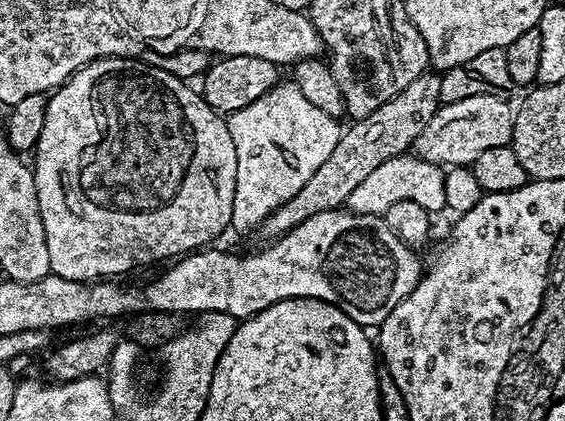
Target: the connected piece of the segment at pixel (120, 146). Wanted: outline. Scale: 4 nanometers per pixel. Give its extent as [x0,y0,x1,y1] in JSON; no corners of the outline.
[32,57,236,281]

